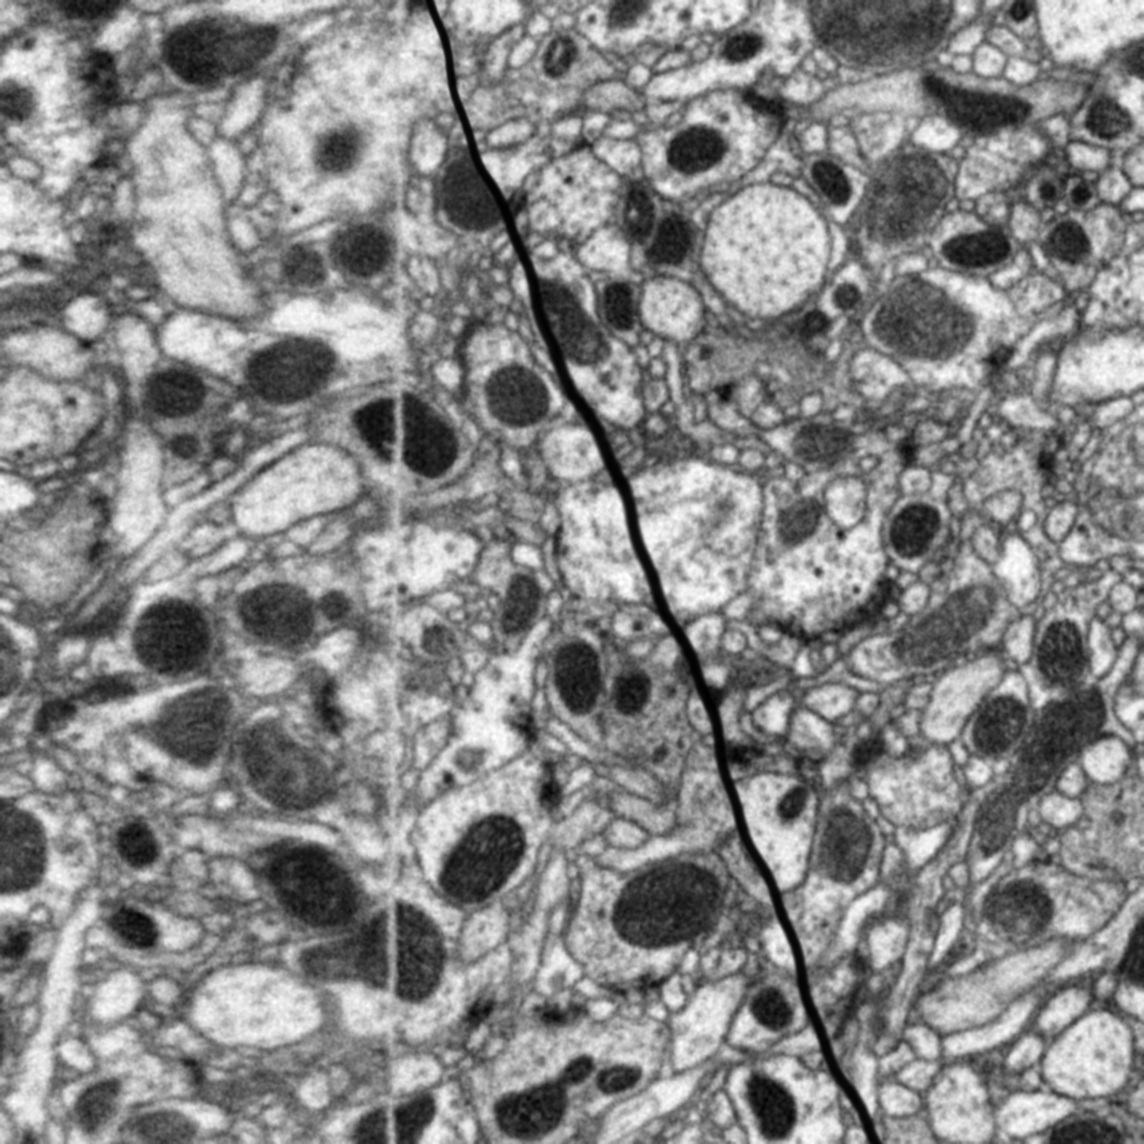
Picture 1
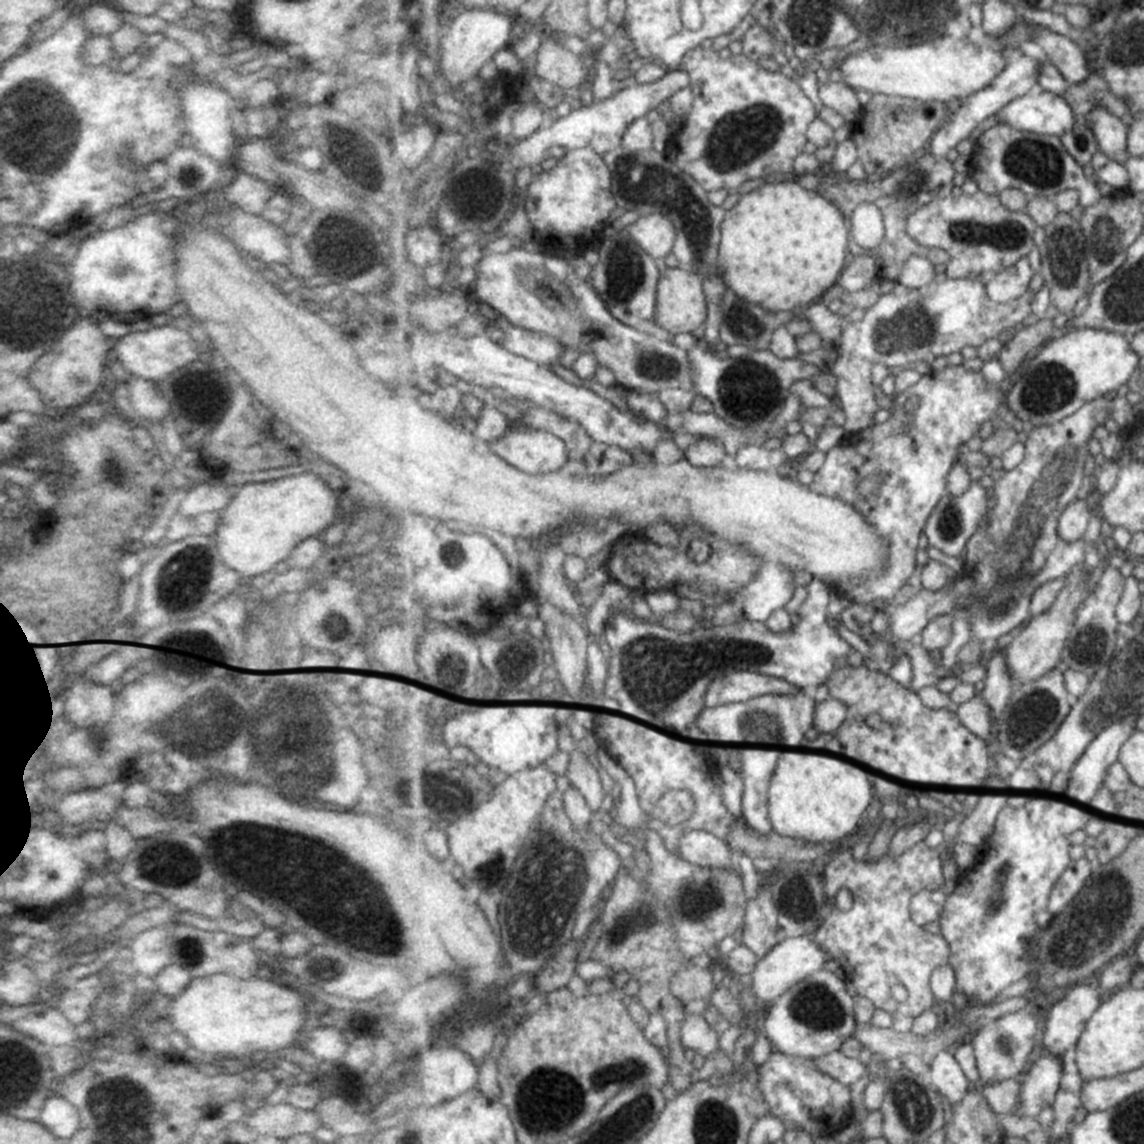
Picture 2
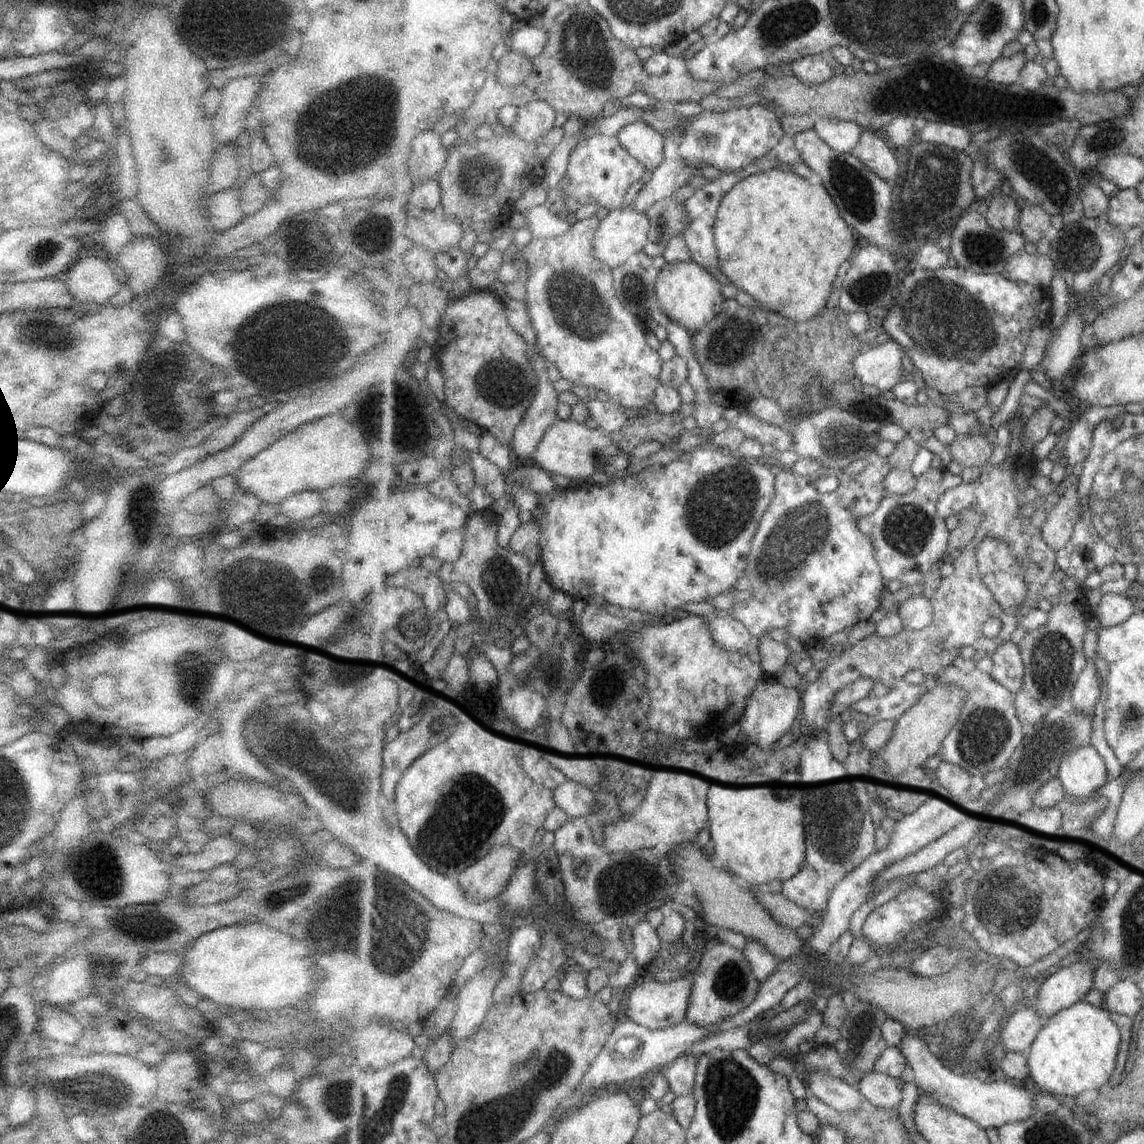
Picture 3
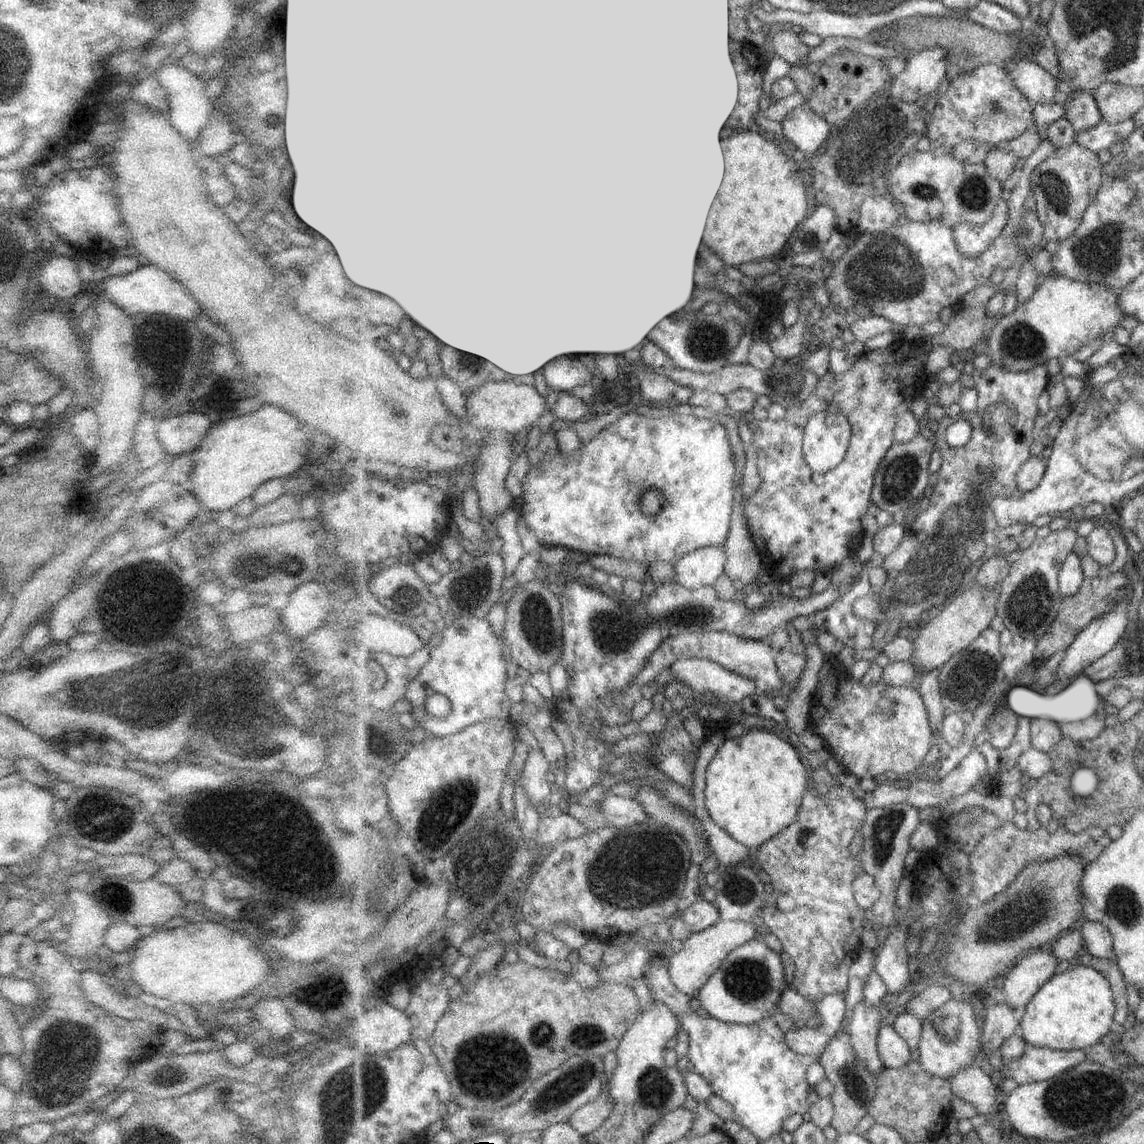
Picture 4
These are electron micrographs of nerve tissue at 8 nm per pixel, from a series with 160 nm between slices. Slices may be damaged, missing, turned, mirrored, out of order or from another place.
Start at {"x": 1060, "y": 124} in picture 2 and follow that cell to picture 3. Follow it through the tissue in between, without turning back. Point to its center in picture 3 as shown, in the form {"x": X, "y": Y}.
{"x": 1126, "y": 171}

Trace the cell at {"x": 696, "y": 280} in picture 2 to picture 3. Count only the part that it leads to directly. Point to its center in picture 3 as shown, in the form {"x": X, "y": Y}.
{"x": 690, "y": 295}

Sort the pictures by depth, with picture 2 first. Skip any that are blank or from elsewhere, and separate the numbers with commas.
2, 4, 1, 3

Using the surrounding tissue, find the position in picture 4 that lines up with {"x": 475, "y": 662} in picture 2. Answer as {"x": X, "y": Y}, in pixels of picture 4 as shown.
{"x": 427, "y": 598}

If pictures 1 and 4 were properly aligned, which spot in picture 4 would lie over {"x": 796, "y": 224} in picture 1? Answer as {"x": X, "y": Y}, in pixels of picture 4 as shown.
{"x": 769, "y": 172}

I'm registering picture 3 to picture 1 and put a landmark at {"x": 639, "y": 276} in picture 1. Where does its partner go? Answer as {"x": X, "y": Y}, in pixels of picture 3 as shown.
{"x": 657, "y": 259}

